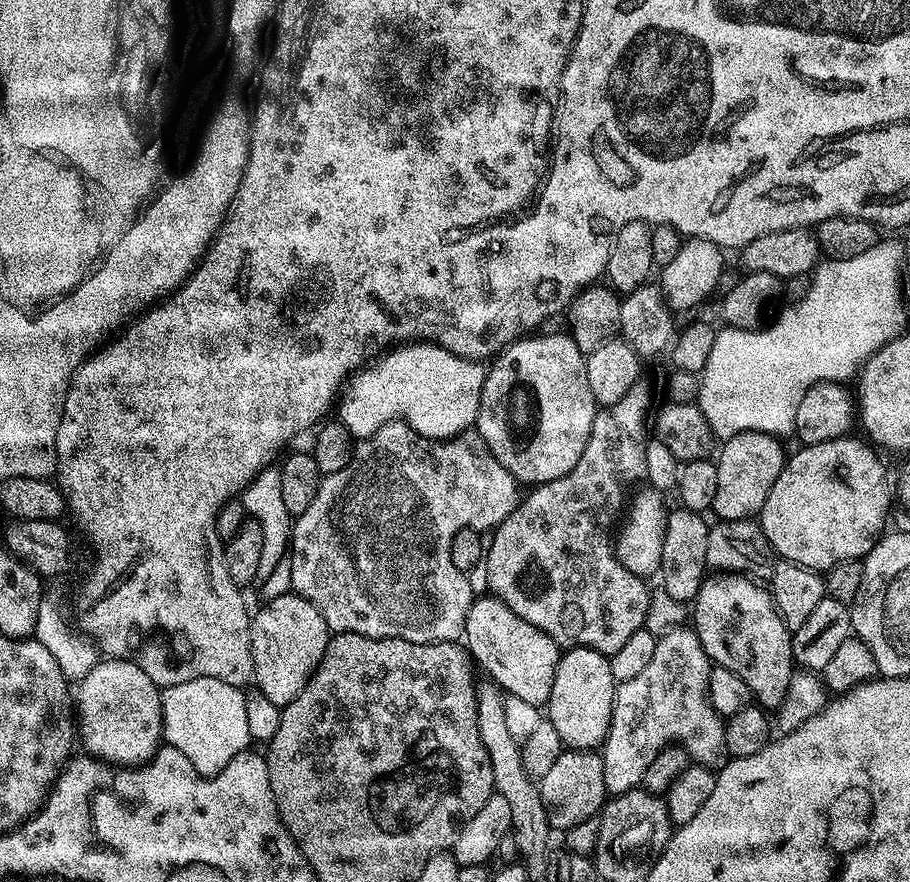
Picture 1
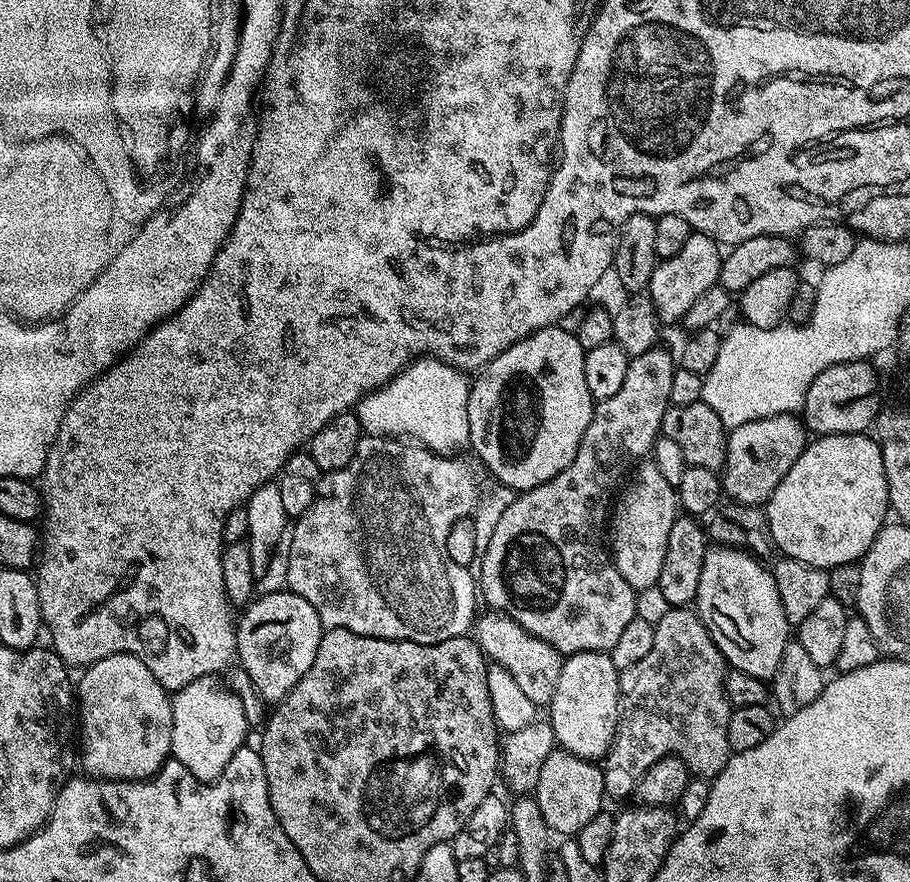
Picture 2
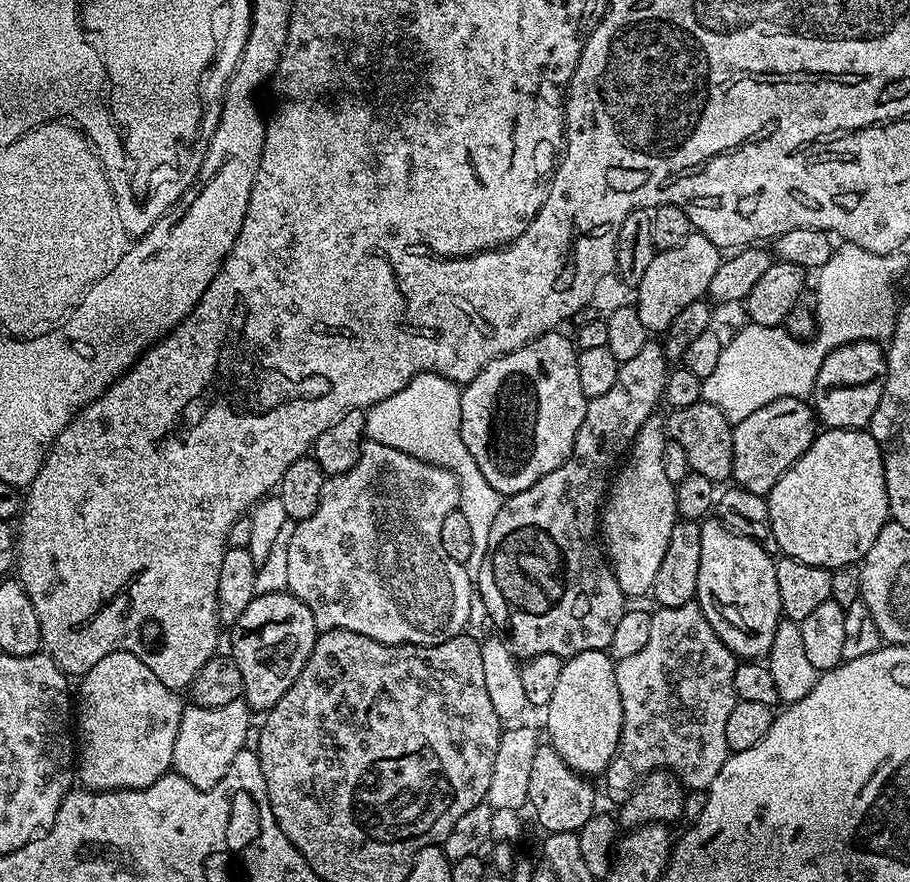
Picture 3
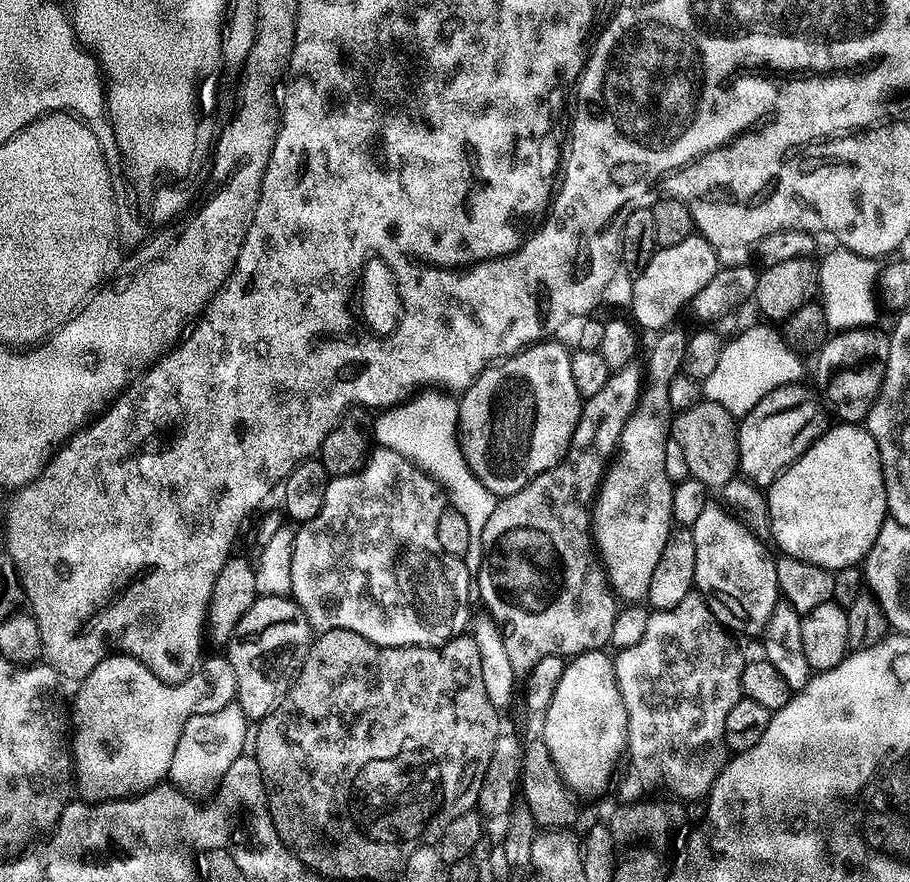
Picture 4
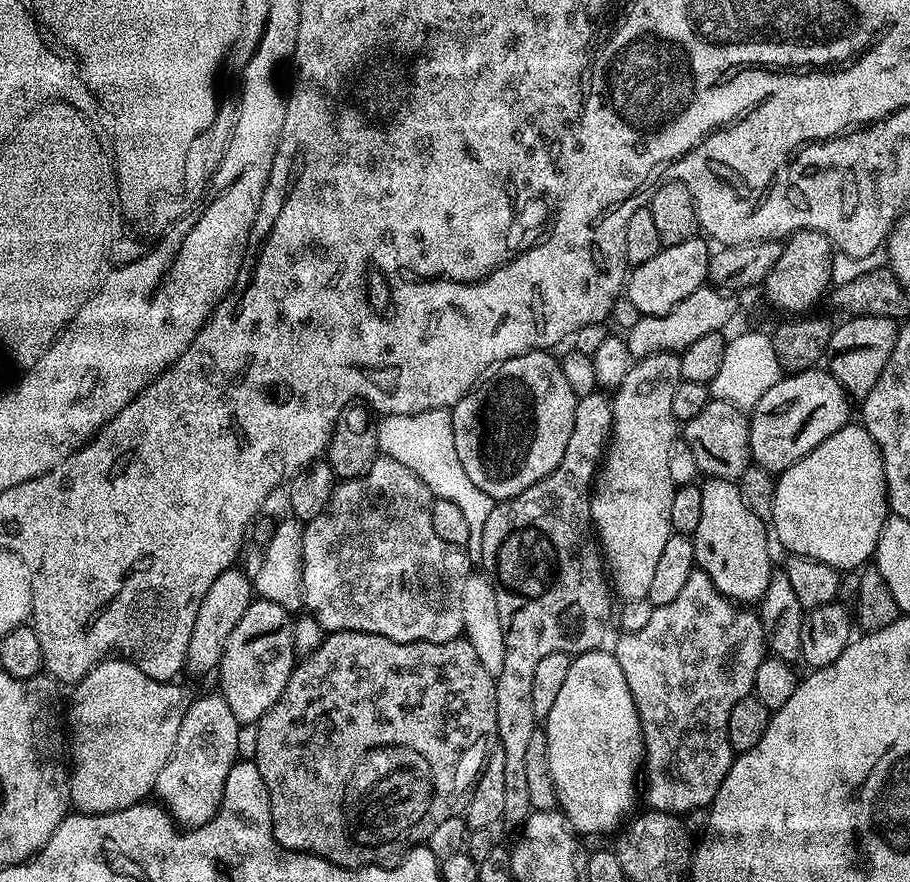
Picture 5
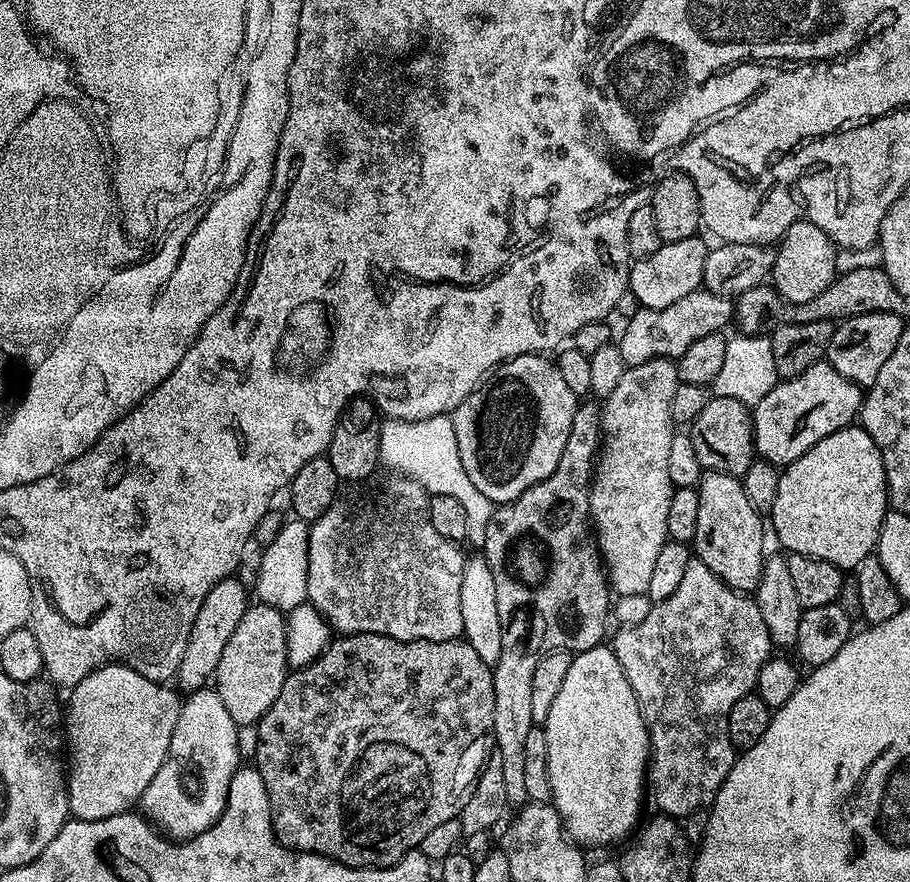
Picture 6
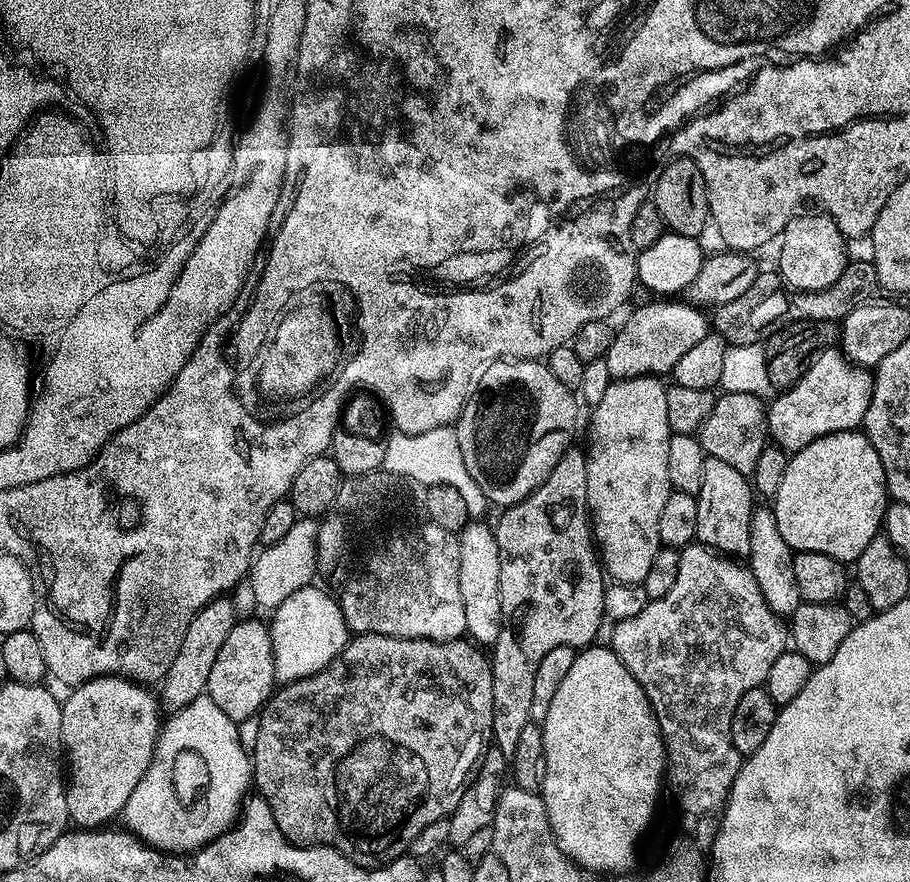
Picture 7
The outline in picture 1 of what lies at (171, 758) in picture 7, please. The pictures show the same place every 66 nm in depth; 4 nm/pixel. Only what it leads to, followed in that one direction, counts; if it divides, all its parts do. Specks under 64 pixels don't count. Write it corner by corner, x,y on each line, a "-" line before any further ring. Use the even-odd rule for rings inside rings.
194,678
194,682
182,682
178,686
170,686
160,693
160,709
164,715
162,740
174,750
182,750
190,766
198,770
200,776
217,776
239,752
249,747
252,736
247,725
245,693
237,685
227,684
218,678

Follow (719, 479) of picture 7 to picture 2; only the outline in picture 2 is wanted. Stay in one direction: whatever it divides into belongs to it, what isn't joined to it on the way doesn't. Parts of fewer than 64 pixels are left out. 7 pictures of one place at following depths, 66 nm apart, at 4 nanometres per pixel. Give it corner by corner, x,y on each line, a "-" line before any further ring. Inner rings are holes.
727,546
709,547
706,558
702,562
702,578
698,578
698,594
694,601
694,611
700,620
706,626
706,630
710,634
710,638
714,642
714,646
718,646
718,650
724,655
724,663
729,669
741,672
742,674
750,674
750,678
758,678
765,682
771,681
772,676
778,670
778,662
782,662
782,654
786,650
790,639
790,625
788,619
784,616
782,610
782,598
778,598
778,586
774,582
771,571
767,567
763,568
761,561
757,557
752,556
743,548
730,548

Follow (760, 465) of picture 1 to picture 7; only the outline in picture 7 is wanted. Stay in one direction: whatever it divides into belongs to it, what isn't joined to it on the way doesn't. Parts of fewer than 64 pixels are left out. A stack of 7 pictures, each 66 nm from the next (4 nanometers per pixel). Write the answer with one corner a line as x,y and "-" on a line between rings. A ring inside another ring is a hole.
828,348
790,388
783,389
773,404
767,405
768,434
775,447
791,454
801,452
810,442
835,432
851,432
864,423
872,397
873,373
852,363
843,351

